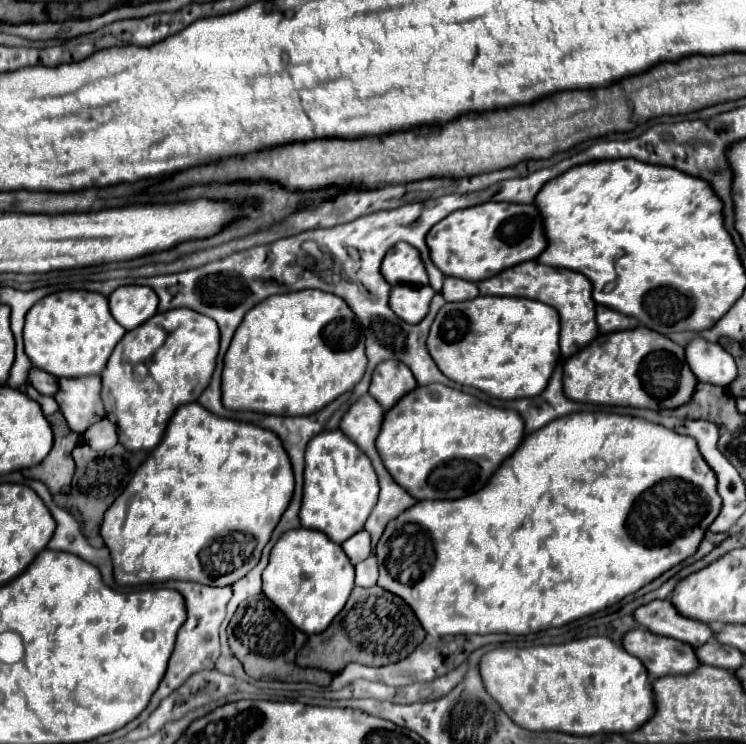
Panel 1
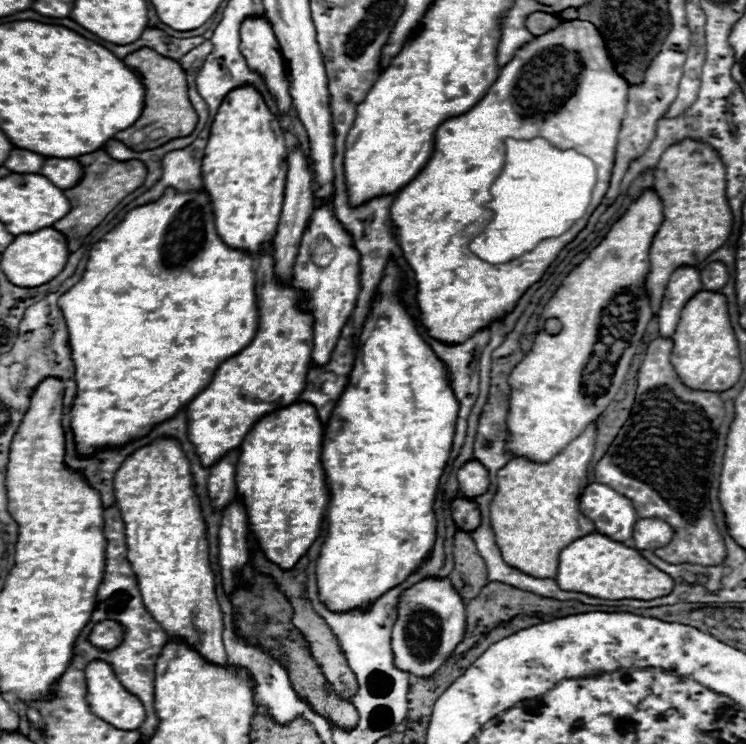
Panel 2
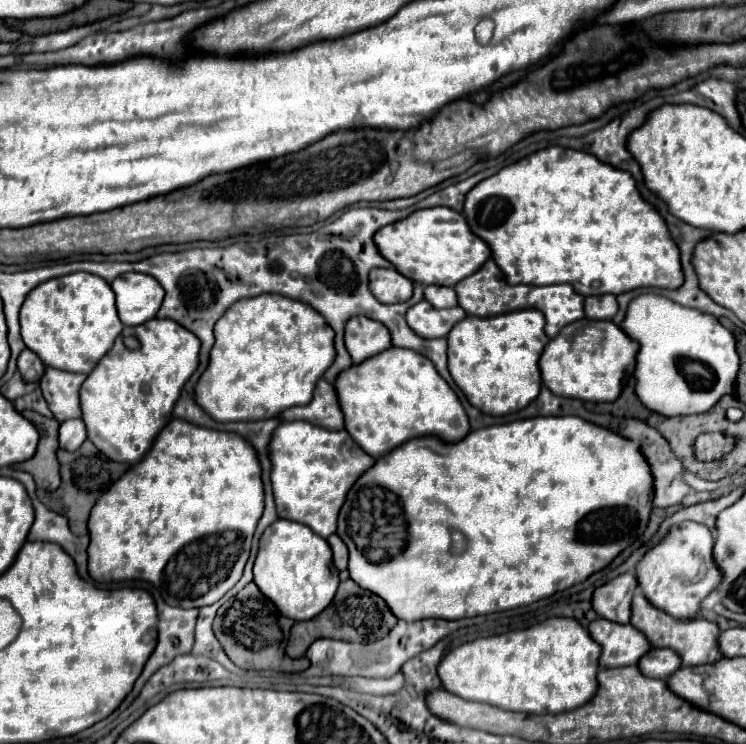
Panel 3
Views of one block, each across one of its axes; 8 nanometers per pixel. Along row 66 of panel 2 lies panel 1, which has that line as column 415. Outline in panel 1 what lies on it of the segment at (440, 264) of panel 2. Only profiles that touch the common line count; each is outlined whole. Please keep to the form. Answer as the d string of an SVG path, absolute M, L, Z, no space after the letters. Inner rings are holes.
M576 412L570 416L562 416L546 424L544 428L524 436L516 452L502 462L496 474L492 474L484 490L478 490L468 498L458 498L456 502L416 502L412 508L404 510L404 514L388 522L380 542L376 544L376 558L380 570L378 586L386 588L388 592L394 592L404 602L408 602L414 614L420 618L424 630L434 638L446 634L524 636L546 628L558 628L572 620L594 614L636 592L672 566L680 564L696 552L700 540L704 538L704 532L718 516L720 506L722 502L716 492L716 476L690 436L682 436L674 430L668 430L642 418L610 412Z

